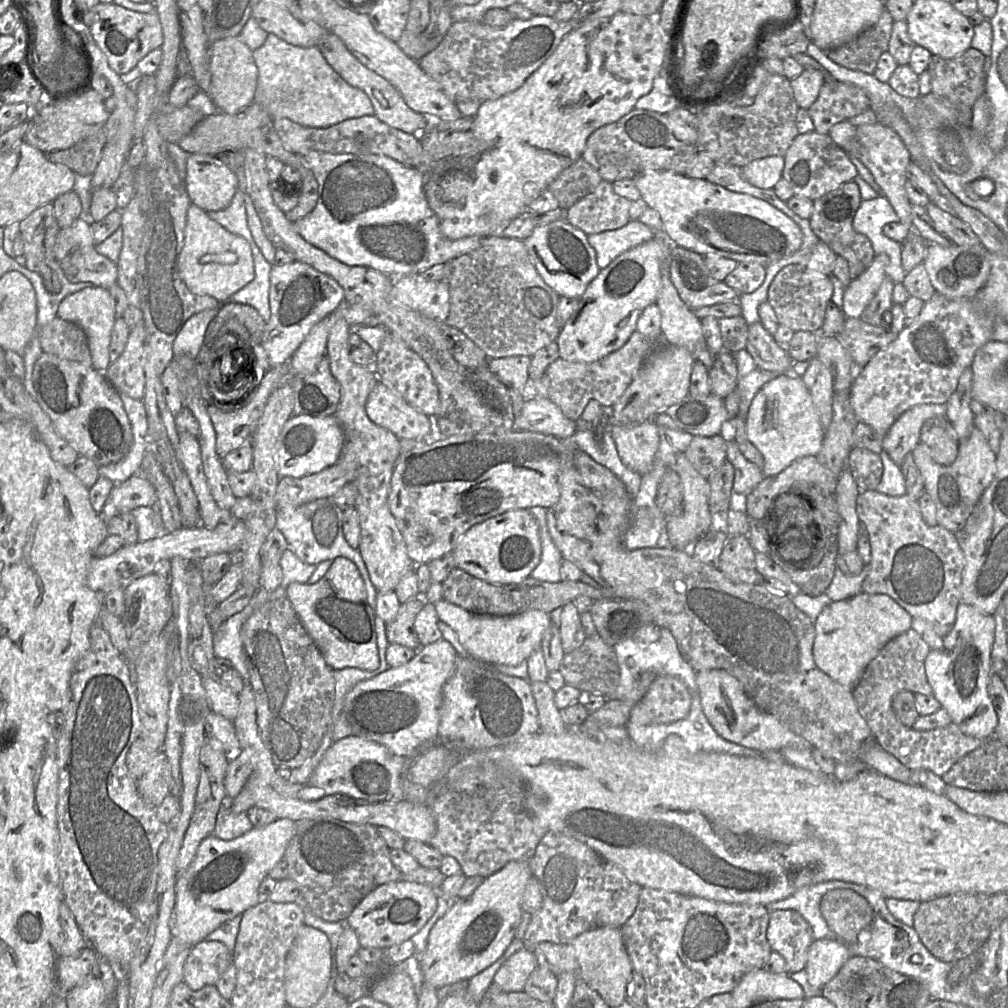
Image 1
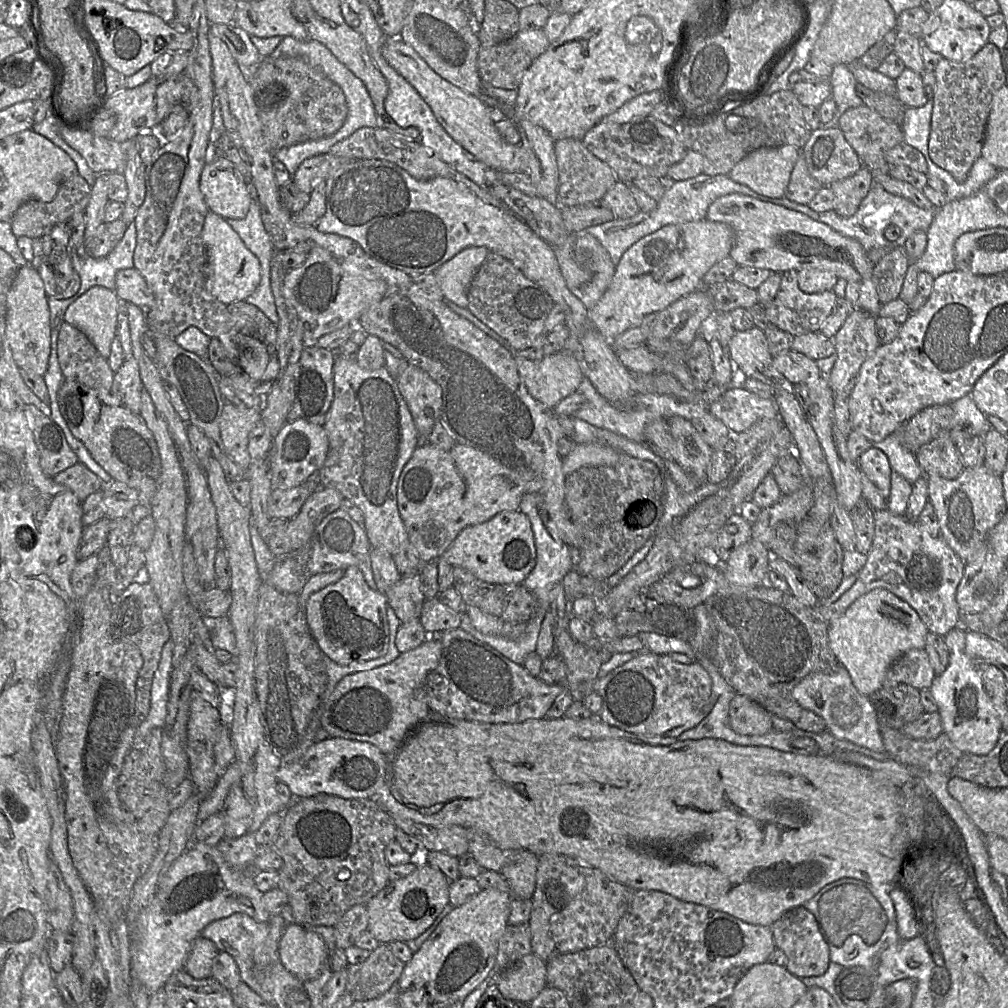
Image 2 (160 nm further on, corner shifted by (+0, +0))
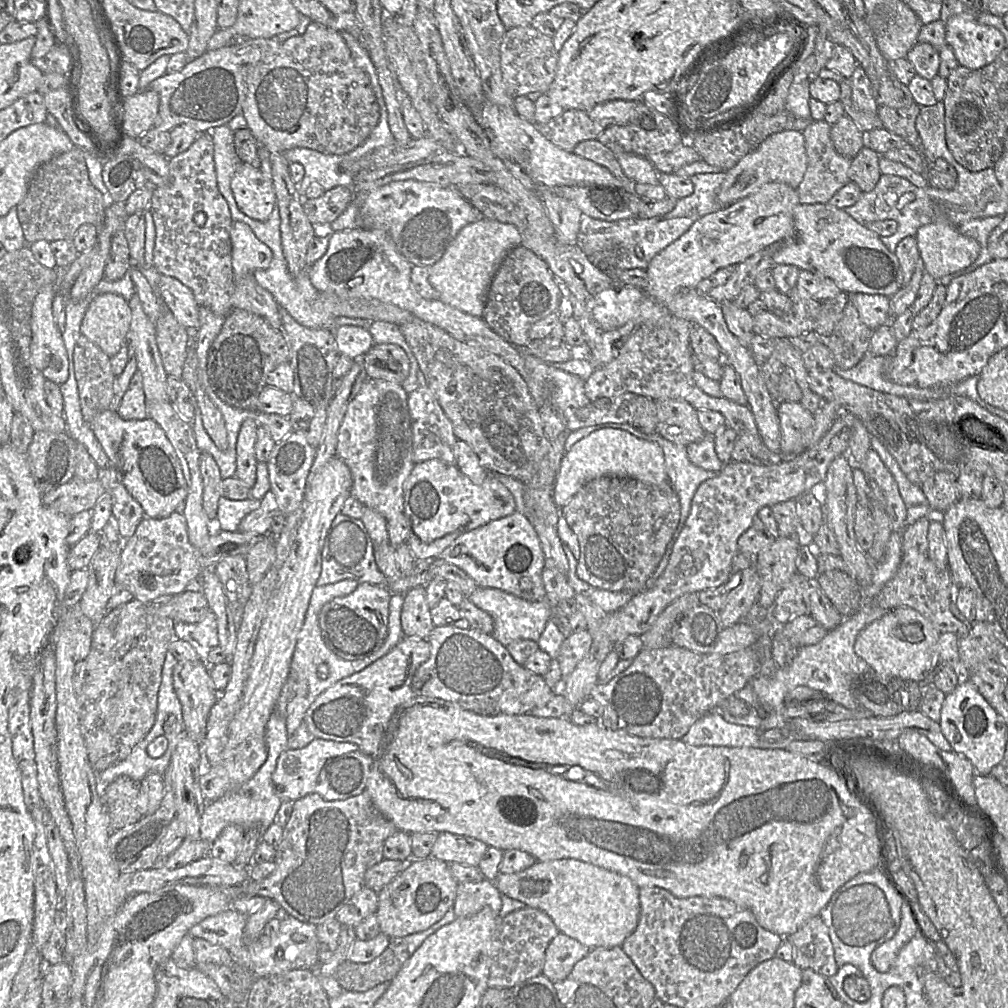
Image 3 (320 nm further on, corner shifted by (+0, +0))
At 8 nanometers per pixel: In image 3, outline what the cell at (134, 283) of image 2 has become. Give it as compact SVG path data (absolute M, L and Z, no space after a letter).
M162 275L158 287L158 297L180 325L185 328L198 329L200 307L188 287L176 278Z

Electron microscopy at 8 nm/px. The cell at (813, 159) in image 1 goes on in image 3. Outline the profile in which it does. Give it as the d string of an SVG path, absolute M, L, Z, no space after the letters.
M844 114L831 126L830 137L835 150L853 159L866 146L866 135L848 115Z

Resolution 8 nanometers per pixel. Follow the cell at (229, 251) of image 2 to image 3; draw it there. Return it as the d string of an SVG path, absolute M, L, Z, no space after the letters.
M234 221L231 229L232 268L235 279L264 270L273 259L271 249L244 223Z

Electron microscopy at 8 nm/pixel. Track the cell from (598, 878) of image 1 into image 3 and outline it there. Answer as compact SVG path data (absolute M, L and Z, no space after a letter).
M559 932L546 949L542 975L554 984L565 980L575 964L586 957L590 950L576 939Z

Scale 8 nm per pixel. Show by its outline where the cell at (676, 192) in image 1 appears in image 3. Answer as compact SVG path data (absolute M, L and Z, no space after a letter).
M799 203L794 209L794 226L794 237L776 242L781 247L773 253L775 265L793 265L800 270L830 278L841 291L849 295L863 293L891 298L904 286L902 270L895 254L886 248L880 236L869 230L865 225L858 223L843 209L833 207L828 203Z

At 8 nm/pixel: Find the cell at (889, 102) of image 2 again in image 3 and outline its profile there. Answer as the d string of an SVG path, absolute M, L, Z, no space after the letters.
M916 103L897 109L878 106L877 114L882 122L882 128L900 136L912 148L922 153L922 140L915 126L920 111L919 107Z

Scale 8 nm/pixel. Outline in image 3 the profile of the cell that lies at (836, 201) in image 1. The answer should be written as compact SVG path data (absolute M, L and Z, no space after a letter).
M865 146L857 156L852 159L848 176L850 181L855 183L863 194L872 192L881 177L879 169L881 157L877 152Z

